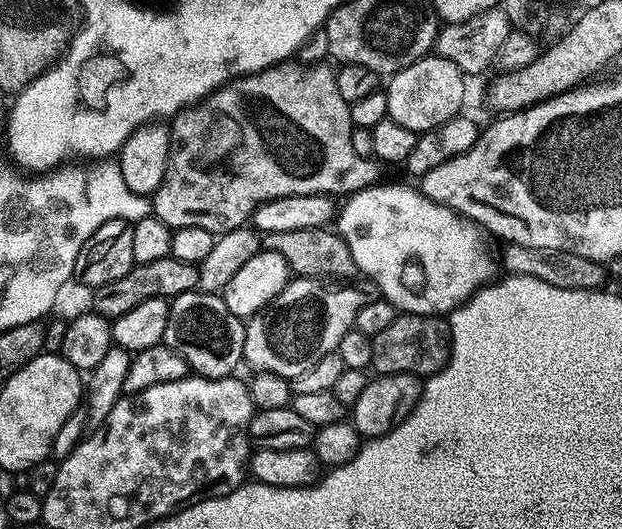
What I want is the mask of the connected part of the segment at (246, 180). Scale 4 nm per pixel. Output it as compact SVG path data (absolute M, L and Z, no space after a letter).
M296 60L281 62L267 70L259 70L257 74L245 74L242 78L234 78L225 82L218 90L212 91L206 98L193 102L191 106L184 107L170 122L170 152L166 164L166 176L162 176L162 184L156 193L151 195L152 214L168 225L172 230L178 228L206 228L206 232L221 235L232 229L243 227L253 217L260 206L268 201L278 200L280 197L306 196L307 194L325 194L331 196L351 196L358 190L366 190L369 186L377 185L381 167L372 158L360 158L354 152L352 143L352 130L328 130L328 114L336 114L345 109L346 103L338 93L336 83L336 70L328 66L299 66Z

